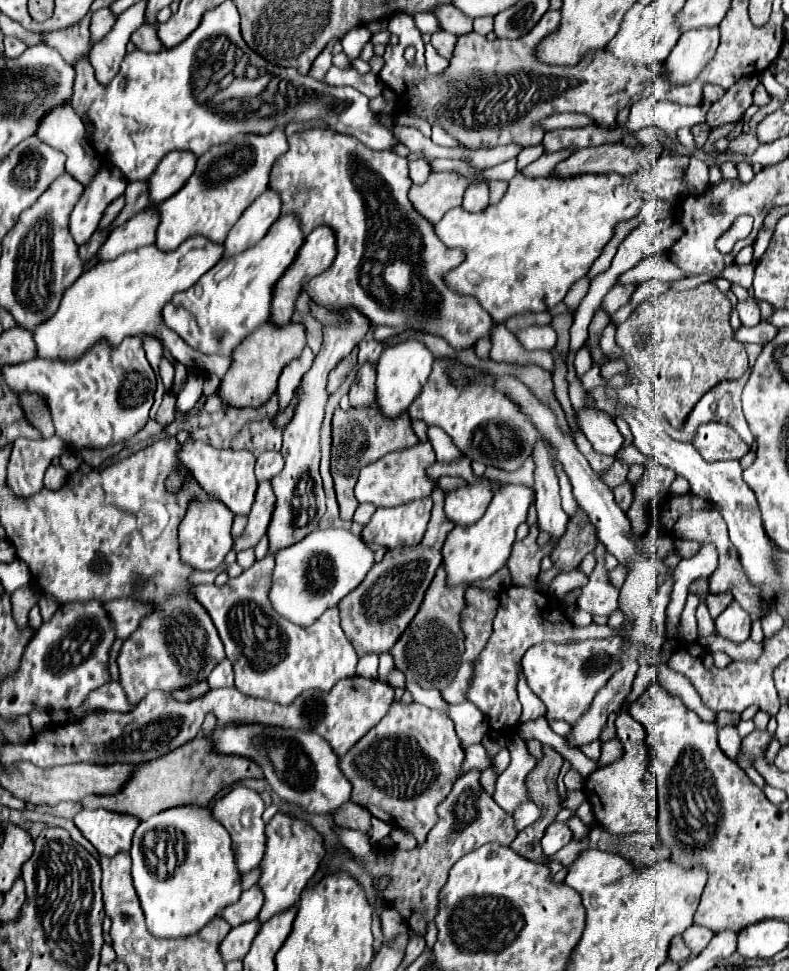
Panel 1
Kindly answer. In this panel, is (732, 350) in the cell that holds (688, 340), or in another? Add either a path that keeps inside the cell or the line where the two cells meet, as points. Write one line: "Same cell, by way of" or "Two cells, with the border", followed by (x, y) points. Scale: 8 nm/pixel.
Same cell, by way of (699, 344)

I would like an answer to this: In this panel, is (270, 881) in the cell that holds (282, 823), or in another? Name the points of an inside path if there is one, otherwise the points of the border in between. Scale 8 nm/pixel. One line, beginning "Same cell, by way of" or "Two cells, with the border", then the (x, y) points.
Same cell, by way of (283, 846), (278, 880)

